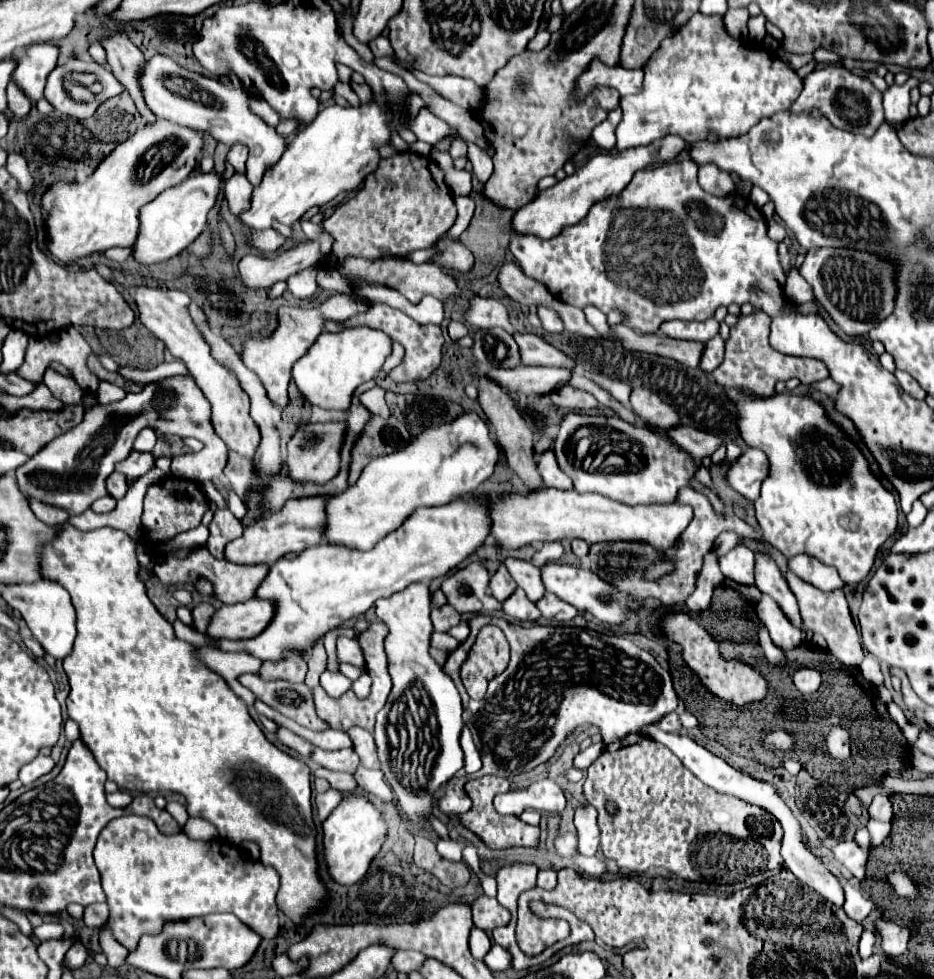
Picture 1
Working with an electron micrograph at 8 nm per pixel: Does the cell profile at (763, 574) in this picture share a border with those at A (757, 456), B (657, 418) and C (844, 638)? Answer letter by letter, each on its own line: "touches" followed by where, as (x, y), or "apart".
A: apart
B: apart
C: touches (795, 600)

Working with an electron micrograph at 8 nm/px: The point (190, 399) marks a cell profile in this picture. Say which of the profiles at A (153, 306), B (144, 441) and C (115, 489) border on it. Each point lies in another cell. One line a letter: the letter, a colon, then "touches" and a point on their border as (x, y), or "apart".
A: touches (210, 411)
B: touches (145, 427)
C: touches (105, 483)

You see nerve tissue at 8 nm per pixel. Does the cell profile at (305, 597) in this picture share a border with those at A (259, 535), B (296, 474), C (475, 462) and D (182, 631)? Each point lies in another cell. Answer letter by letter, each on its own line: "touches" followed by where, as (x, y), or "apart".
A: touches (296, 554)
B: apart
C: touches (399, 525)
D: touches (210, 640)

